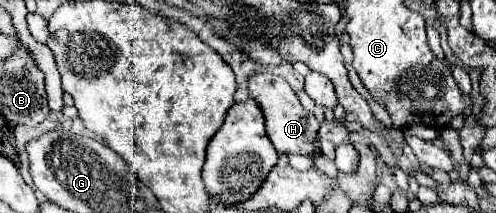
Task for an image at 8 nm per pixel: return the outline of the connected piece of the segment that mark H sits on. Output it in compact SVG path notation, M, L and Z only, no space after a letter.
M253 72L249 76L249 98L253 98L263 114L265 114L265 128L267 134L273 142L273 146L277 148L279 154L301 154L301 156L311 156L315 152L315 138L319 132L319 122L315 120L313 114L309 114L297 94L291 90L291 86L277 74L269 74L269 72Z

